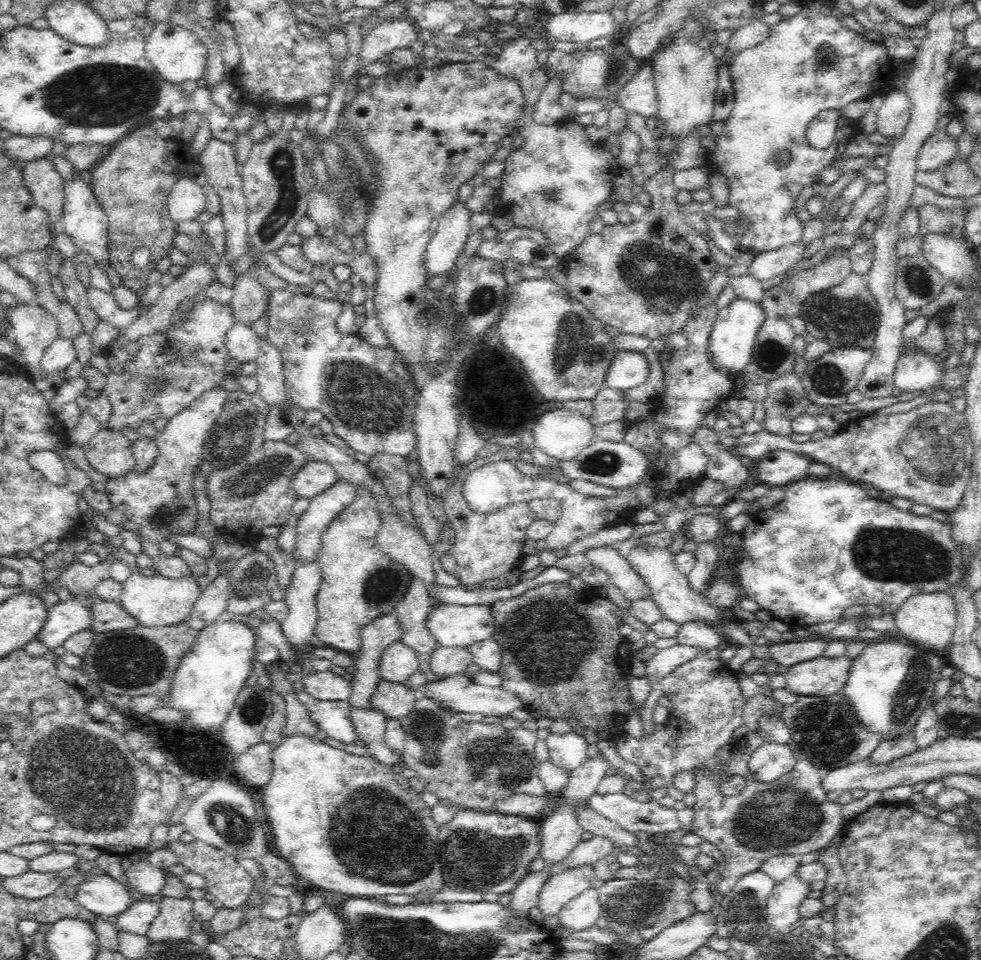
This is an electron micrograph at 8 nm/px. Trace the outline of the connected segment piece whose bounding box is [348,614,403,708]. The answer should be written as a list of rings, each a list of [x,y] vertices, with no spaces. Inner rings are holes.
[[[382,614],[374,622],[366,624],[360,632],[362,648],[353,660],[354,677],[352,696],[348,698],[351,708],[369,708],[381,679],[379,665],[386,648],[401,641],[403,631],[394,614]]]

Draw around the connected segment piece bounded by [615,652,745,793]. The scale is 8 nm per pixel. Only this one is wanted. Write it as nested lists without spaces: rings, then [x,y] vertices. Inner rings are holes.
[[[706,652],[699,653],[694,659],[668,674],[661,681],[664,696],[672,704],[669,717],[662,726],[654,727],[652,734],[644,733],[642,738],[624,734],[615,741],[616,751],[622,760],[635,764],[644,777],[643,787],[646,792],[654,788],[672,785],[672,778],[678,771],[696,772],[704,768],[706,771],[720,771],[727,762],[718,760],[717,752],[732,743],[733,732],[743,724],[743,706],[745,699],[741,694],[739,679],[730,670],[727,663],[719,659],[709,659]]]

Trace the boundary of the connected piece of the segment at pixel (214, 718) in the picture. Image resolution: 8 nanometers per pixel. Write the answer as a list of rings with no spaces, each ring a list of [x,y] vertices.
[[[219,619],[208,623],[199,631],[194,645],[182,658],[170,693],[160,699],[162,706],[182,711],[186,724],[192,728],[208,730],[208,733],[220,732],[238,694],[251,676],[257,641],[256,629],[242,622]]]

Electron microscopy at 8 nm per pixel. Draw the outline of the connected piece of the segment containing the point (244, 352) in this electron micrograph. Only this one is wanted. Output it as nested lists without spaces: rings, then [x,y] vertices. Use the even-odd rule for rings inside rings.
[[[234,323],[224,336],[229,358],[234,358],[241,364],[255,362],[260,344],[261,341],[252,326],[242,323]]]

